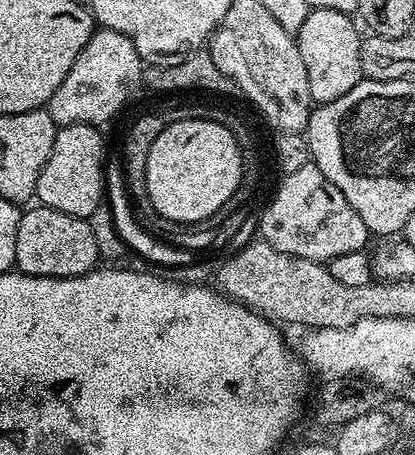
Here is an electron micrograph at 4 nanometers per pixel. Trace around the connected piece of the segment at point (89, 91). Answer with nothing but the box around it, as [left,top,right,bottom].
[47,29,144,127]

